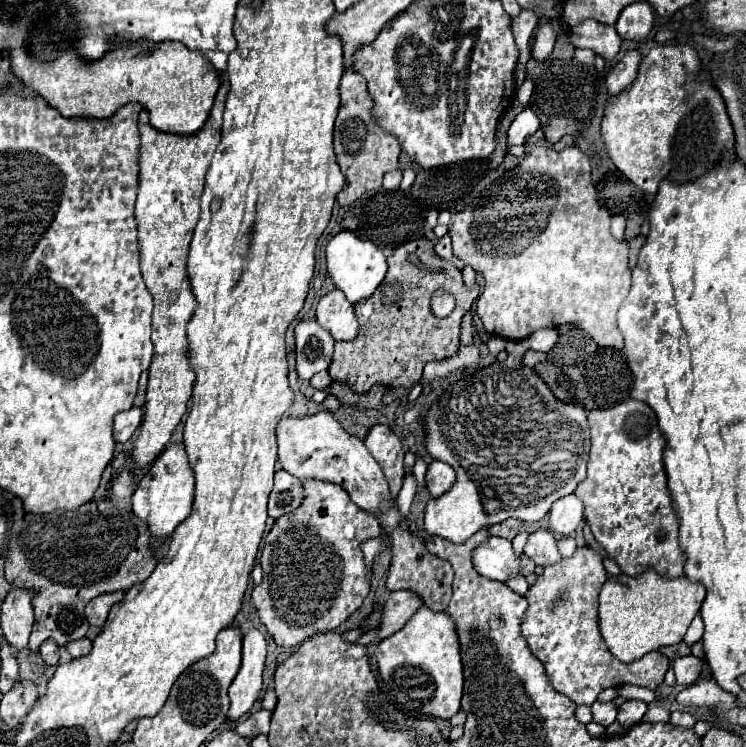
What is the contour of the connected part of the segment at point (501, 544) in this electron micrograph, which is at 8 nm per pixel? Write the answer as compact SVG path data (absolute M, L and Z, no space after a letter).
M490 537L472 551L474 569L488 579L506 581L520 571L520 557L514 555L512 543L502 537Z

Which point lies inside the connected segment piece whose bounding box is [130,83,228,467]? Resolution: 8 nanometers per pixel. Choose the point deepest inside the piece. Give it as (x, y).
(171, 169)

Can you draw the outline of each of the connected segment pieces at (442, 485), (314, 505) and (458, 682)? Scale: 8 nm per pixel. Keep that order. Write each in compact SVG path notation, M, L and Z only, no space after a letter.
M432 461L426 471L426 487L432 497L440 497L446 493L456 481L456 473L448 463L442 461Z
M302 479L302 489L302 505L290 515L276 519L272 531L264 539L260 553L264 581L252 591L252 605L258 609L262 623L278 647L298 647L316 633L332 631L362 605L370 591L362 543L382 533L374 515L364 513L358 505L354 505L346 489L328 481L314 479Z
M422 605L398 633L378 643L374 657L378 661L382 681L388 685L384 687L386 695L404 713L412 717L432 715L450 719L460 711L464 689L462 655L456 625L446 611L434 613Z

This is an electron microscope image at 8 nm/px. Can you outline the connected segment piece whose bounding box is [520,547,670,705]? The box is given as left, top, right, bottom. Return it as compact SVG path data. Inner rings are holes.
M578 547L572 557L548 565L524 595L528 609L520 633L532 655L542 661L552 687L568 695L576 705L592 705L602 690L626 683L656 689L670 667L670 659L660 651L652 651L632 663L622 663L606 649L598 629L598 593L606 579L608 573L604 571L602 557L590 547Z

